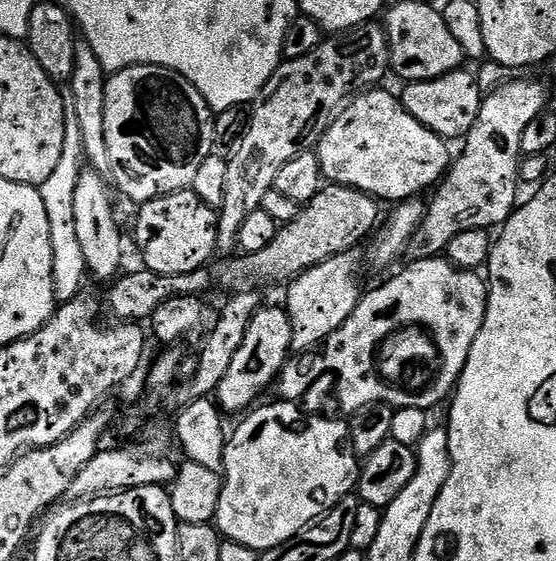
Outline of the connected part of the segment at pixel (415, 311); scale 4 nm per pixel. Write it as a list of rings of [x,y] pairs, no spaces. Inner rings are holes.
[[[444,258],[415,260],[406,263],[406,268],[398,276],[390,278],[386,284],[364,293],[355,306],[351,318],[335,330],[320,346],[302,352],[296,358],[285,361],[281,375],[275,381],[275,392],[285,402],[301,402],[301,399],[317,384],[320,376],[330,372],[337,376],[337,400],[345,414],[358,412],[368,404],[387,404],[399,408],[424,408],[433,410],[436,404],[444,405],[456,389],[457,379],[463,374],[467,354],[471,354],[471,342],[475,342],[487,314],[489,285],[480,280],[477,272],[456,268]],[[405,322],[425,322],[435,328],[437,342],[445,356],[445,372],[437,386],[433,378],[417,378],[401,384],[393,384],[393,378],[403,378],[395,368],[373,368],[371,354],[375,344],[391,332],[395,326]]]

